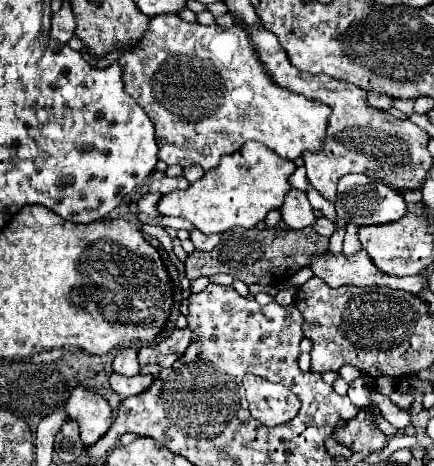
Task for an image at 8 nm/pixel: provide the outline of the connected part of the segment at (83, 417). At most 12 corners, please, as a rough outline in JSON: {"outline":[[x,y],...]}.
{"outline":[[81,385],[65,409],[85,447],[113,423],[109,401]]}

